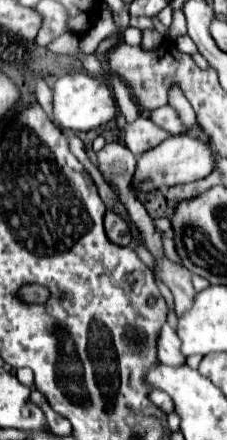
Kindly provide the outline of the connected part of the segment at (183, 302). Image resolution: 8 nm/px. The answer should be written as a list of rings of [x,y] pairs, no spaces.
[[[169,259],[157,261],[157,269],[159,269],[161,279],[171,289],[175,297],[175,313],[177,317],[181,317],[185,311],[191,309],[193,299],[195,299],[195,289],[191,285],[191,273],[185,267],[171,263]]]

